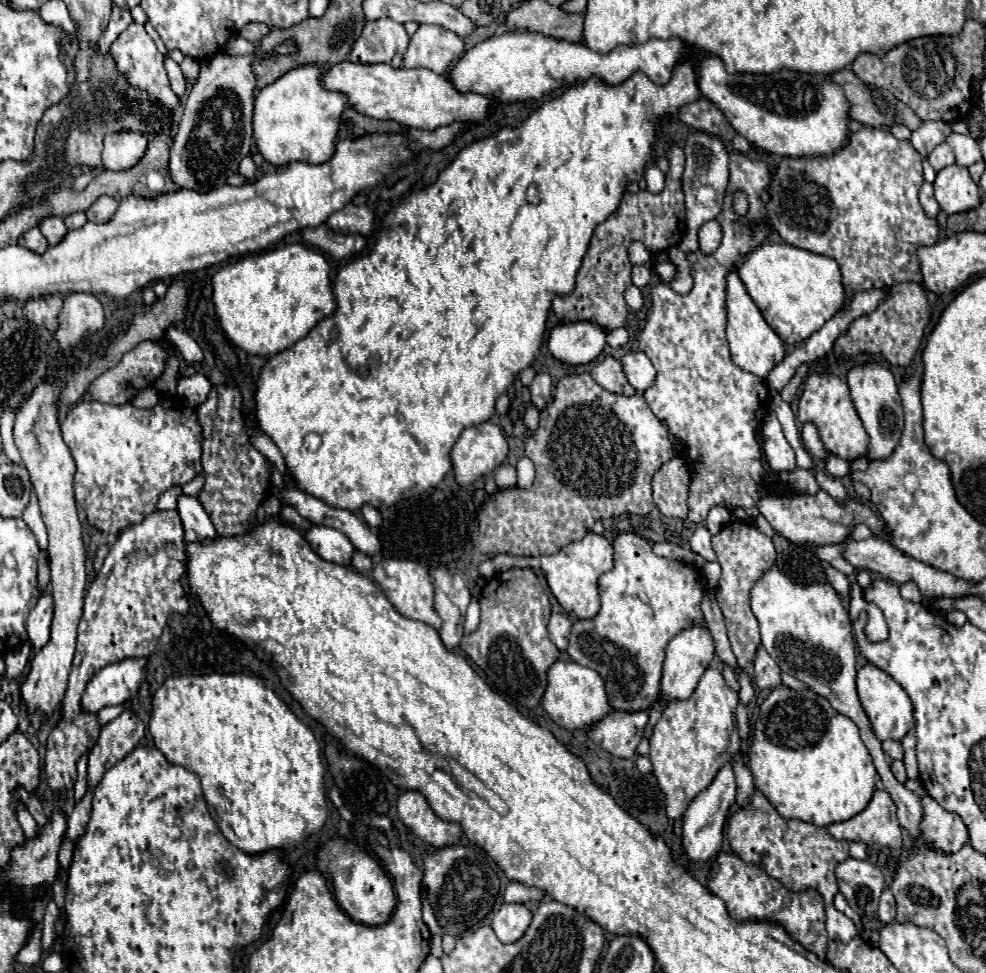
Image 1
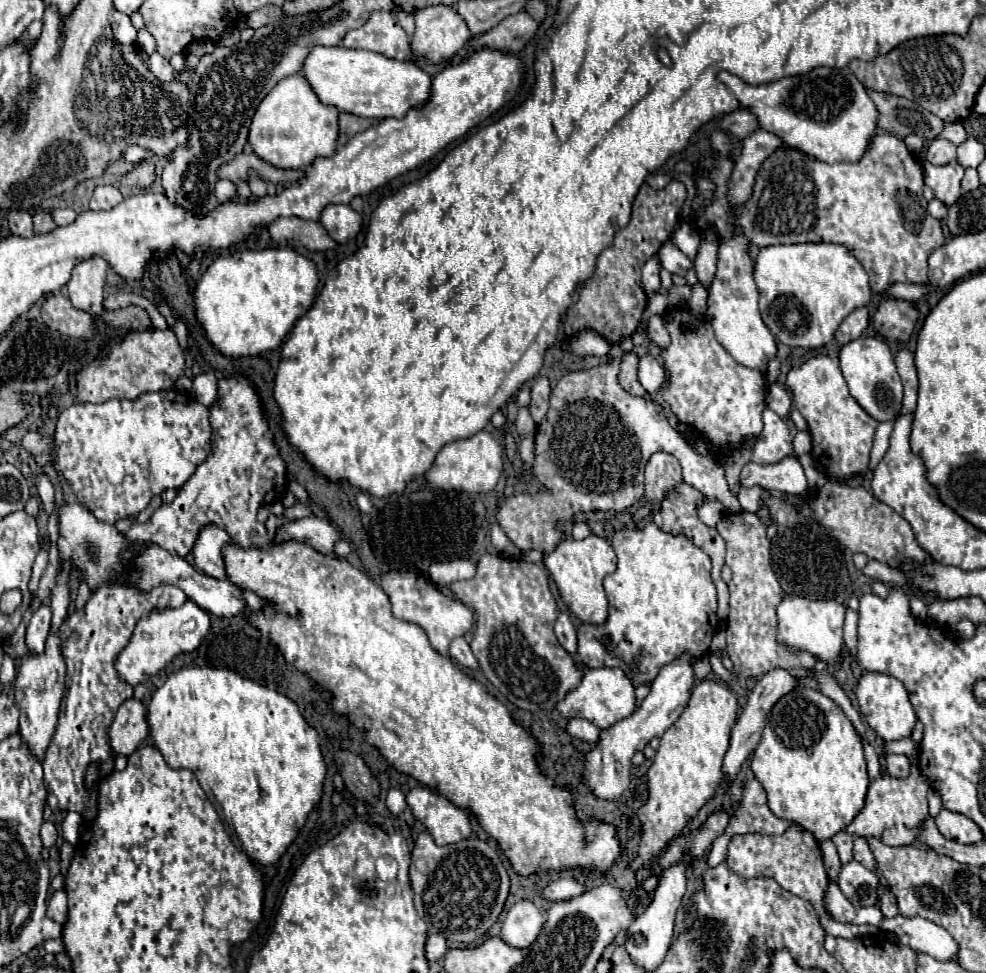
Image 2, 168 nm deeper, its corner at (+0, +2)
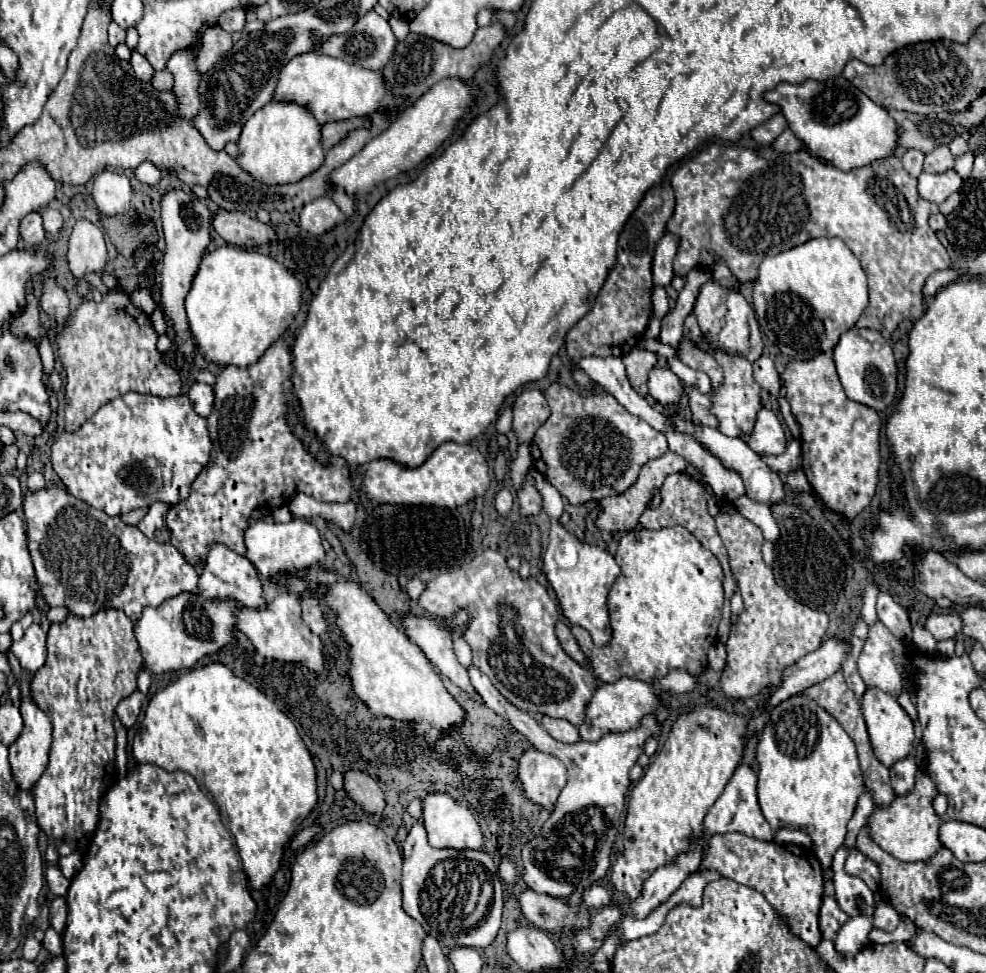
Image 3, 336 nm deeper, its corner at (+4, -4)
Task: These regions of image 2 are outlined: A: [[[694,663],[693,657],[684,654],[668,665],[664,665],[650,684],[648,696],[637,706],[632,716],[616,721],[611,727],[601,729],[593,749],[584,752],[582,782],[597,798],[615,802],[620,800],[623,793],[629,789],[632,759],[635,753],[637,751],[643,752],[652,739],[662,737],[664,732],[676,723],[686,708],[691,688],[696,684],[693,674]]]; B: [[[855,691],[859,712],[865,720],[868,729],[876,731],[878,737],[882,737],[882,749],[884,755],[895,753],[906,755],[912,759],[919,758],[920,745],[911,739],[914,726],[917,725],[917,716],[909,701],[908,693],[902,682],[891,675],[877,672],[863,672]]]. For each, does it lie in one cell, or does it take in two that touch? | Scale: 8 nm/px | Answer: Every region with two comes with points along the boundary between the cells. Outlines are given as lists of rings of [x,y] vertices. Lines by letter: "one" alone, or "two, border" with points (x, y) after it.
A: one
B: two, border (910, 737), (888, 740), (882, 743)

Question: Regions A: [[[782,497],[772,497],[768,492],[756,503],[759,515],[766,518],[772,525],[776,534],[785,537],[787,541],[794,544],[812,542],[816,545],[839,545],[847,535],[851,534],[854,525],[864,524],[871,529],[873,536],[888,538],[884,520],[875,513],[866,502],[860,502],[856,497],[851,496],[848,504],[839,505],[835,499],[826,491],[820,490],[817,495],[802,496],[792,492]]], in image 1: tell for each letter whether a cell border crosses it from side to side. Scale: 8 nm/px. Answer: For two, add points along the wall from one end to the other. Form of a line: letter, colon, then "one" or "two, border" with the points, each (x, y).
A: one

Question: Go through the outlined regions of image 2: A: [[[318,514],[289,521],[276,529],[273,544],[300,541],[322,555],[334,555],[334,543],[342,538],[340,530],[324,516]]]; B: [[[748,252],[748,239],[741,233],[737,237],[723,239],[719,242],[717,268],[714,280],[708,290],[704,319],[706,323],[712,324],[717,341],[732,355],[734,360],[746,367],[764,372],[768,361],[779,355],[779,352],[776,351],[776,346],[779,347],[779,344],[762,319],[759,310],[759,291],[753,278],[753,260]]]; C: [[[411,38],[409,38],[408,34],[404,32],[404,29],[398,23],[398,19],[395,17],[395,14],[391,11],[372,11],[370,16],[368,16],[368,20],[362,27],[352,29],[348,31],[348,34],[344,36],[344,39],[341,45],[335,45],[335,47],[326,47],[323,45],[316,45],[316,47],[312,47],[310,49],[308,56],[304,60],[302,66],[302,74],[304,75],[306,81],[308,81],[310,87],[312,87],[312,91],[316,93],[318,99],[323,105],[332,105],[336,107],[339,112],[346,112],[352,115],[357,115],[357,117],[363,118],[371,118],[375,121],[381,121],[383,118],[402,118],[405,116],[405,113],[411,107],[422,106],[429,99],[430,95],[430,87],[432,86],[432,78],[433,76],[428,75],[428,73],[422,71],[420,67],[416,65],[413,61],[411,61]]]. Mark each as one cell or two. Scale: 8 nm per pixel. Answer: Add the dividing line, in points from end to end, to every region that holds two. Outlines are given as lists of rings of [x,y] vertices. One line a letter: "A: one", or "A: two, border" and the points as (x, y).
A: one
B: one
C: two, border (340, 45), (373, 50), (389, 58), (409, 59)

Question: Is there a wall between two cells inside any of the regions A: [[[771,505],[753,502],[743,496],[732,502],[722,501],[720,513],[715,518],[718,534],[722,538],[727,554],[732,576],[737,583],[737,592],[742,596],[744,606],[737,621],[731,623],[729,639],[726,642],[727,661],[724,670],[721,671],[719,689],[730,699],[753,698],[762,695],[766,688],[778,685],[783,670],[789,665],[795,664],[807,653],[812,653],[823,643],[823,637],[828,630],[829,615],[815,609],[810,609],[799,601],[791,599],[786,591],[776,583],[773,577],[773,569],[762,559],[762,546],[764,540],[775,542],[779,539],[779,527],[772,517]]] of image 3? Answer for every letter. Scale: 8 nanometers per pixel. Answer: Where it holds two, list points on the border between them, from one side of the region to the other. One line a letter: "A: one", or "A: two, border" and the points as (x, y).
A: two, border (731, 502), (739, 512), (759, 529), (765, 538)

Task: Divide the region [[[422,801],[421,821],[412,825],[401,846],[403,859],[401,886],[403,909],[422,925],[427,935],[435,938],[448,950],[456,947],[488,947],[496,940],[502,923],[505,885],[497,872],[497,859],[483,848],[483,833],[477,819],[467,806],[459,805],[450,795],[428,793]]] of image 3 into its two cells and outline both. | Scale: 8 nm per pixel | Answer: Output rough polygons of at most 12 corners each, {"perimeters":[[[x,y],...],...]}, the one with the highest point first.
{"perimeters":[[[428,793],[422,817],[435,849],[483,849],[467,806]],[[403,842],[403,909],[448,950],[488,947],[505,885],[490,850]]]}

